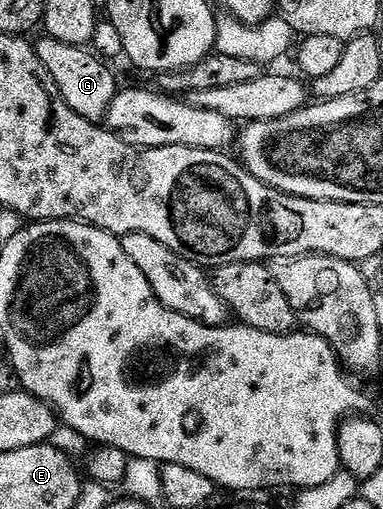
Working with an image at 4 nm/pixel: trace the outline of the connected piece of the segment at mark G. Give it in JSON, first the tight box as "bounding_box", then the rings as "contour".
{"bounding_box":[35,35,119,123],"contour":[[[48,35],[42,36],[41,42],[36,42],[35,48],[43,67],[55,79],[55,87],[59,95],[83,119],[94,123],[104,122],[109,113],[111,103],[115,100],[119,92],[117,77],[83,45],[72,45],[71,43],[59,43],[59,39]]]}

